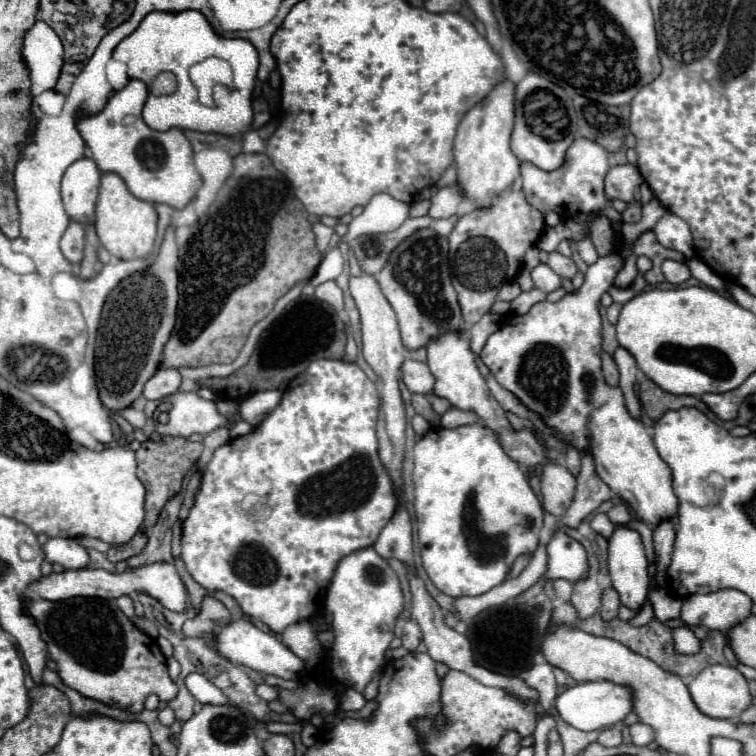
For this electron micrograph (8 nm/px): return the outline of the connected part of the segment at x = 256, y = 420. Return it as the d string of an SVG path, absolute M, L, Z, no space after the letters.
M264 390L264 392L254 392L250 394L242 404L240 404L240 416L242 420L250 422L252 426L258 426L266 414L270 414L278 404L280 404L282 392L280 390Z

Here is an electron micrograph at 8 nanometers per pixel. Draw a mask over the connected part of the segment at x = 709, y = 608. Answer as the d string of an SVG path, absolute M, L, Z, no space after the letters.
M726 588L710 594L692 594L684 598L682 620L690 626L706 626L726 632L750 616L752 600L740 590Z

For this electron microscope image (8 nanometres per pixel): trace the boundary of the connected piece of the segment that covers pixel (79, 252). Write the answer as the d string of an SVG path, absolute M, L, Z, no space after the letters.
M72 220L68 230L62 236L60 248L62 248L62 254L66 256L66 260L70 260L72 264L78 264L84 256L84 226Z

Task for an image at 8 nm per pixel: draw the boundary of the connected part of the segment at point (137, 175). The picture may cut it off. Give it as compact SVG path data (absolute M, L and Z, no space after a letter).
M130 80L122 90L110 96L102 112L78 120L78 130L90 148L96 166L102 172L118 174L136 198L184 208L202 186L202 178L192 164L192 144L178 128L156 132L146 126L142 120L146 96L146 84L142 80Z

